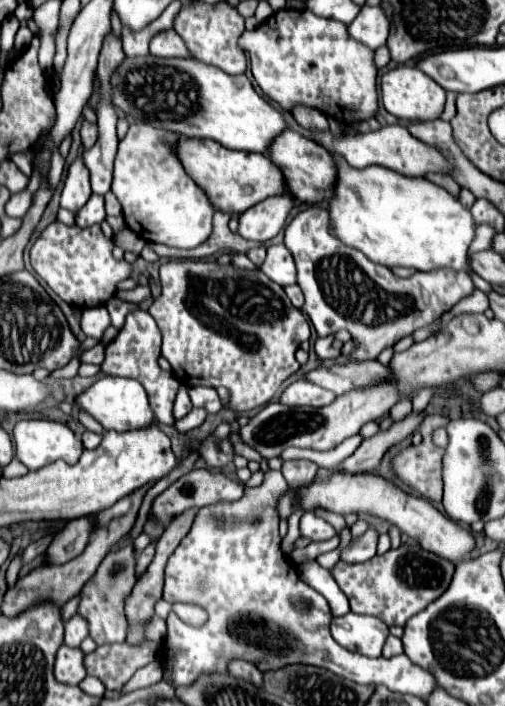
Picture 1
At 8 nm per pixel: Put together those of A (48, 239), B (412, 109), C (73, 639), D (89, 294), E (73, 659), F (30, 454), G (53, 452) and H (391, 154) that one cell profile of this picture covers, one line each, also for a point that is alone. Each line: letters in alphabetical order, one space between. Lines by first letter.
A D
B
C
E
F G
H

